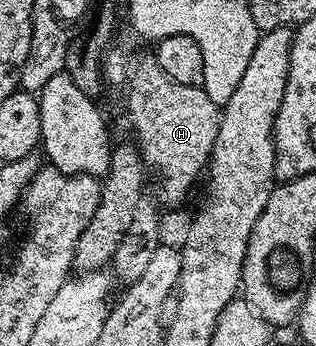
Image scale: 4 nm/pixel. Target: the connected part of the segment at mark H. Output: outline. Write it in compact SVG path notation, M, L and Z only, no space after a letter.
M155 55L144 56L136 65L131 65L126 89L128 88L128 120L136 131L135 143L140 150L140 157L144 160L145 169L156 175L160 183L161 205L180 204L188 196L188 191L196 184L196 179L201 179L202 173L207 169L209 160L212 159L214 142L218 138L218 126L220 125L221 105L213 102L205 94L203 87L182 86L182 82L174 82L158 66Z

